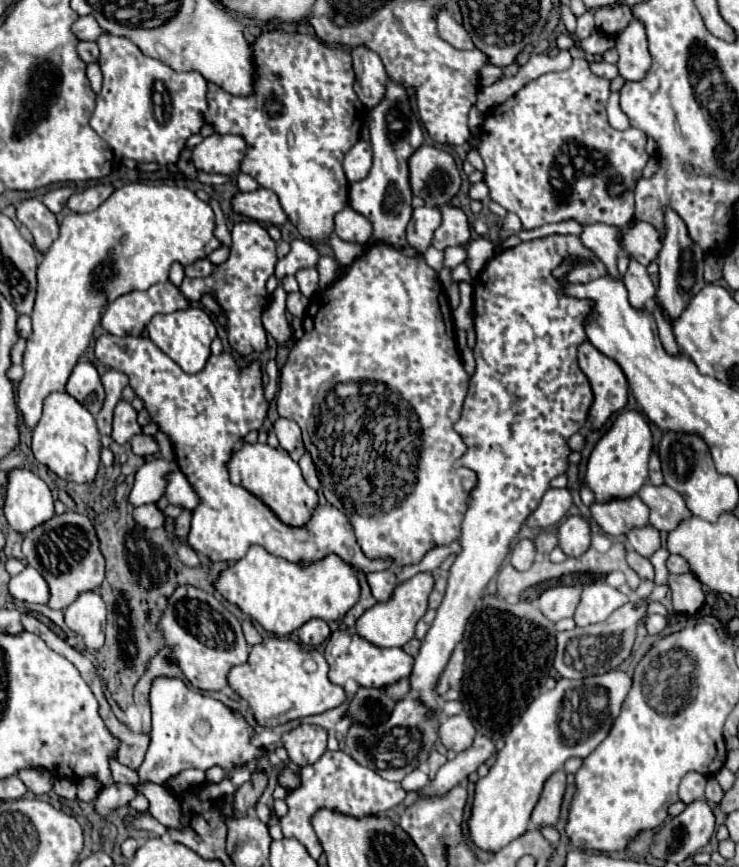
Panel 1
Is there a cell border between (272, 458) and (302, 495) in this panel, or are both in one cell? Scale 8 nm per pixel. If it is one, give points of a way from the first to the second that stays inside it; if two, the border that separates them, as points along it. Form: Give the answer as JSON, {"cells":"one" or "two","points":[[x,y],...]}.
{"cells":"one","points":[[292,468]]}

